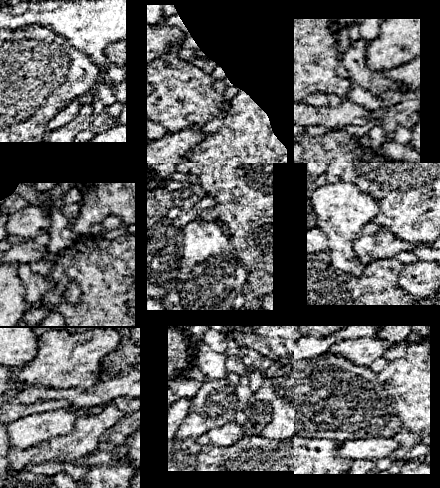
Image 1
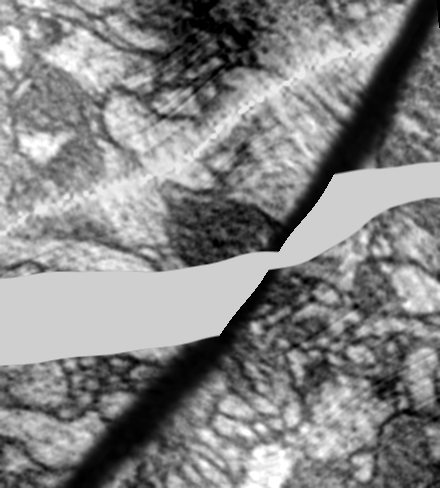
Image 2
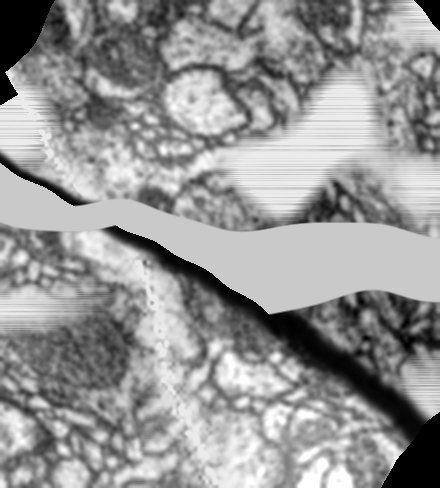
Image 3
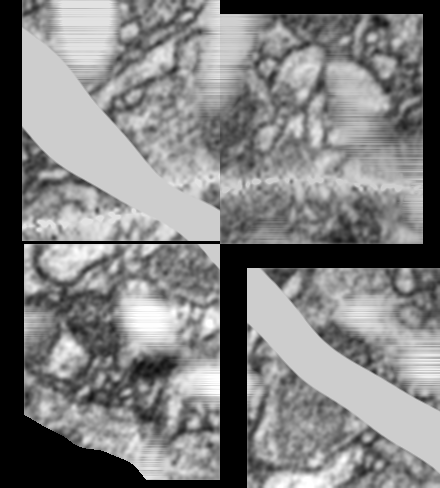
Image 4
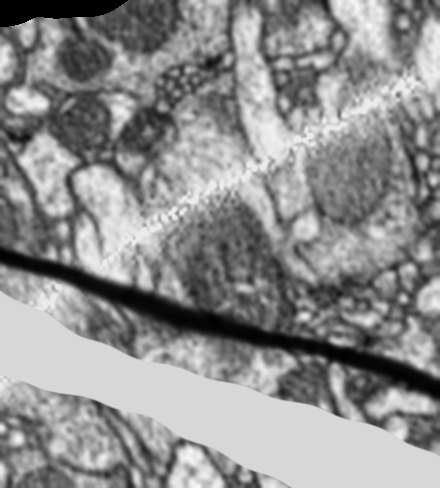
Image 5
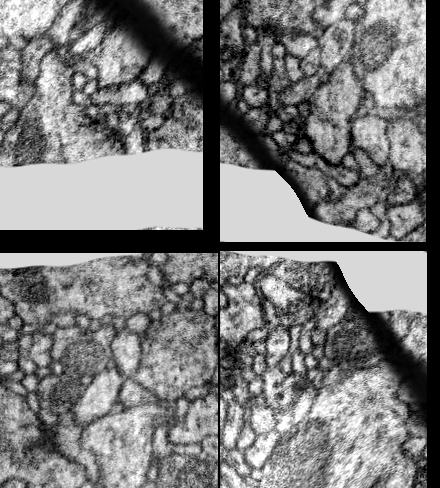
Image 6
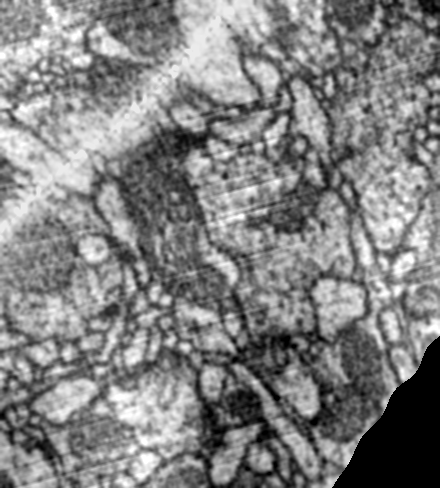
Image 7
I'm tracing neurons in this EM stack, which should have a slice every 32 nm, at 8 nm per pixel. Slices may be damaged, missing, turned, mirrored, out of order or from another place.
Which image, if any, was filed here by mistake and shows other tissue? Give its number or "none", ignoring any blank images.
6

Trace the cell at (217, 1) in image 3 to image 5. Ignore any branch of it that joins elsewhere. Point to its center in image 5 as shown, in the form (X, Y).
(12, 186)

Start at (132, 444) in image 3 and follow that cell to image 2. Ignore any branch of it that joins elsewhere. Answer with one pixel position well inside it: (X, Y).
(227, 426)

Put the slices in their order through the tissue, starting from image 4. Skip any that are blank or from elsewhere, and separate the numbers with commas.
4, 1, 2, 5, 7, 3

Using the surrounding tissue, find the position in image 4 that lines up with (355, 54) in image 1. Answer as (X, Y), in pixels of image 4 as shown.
(92, 204)

